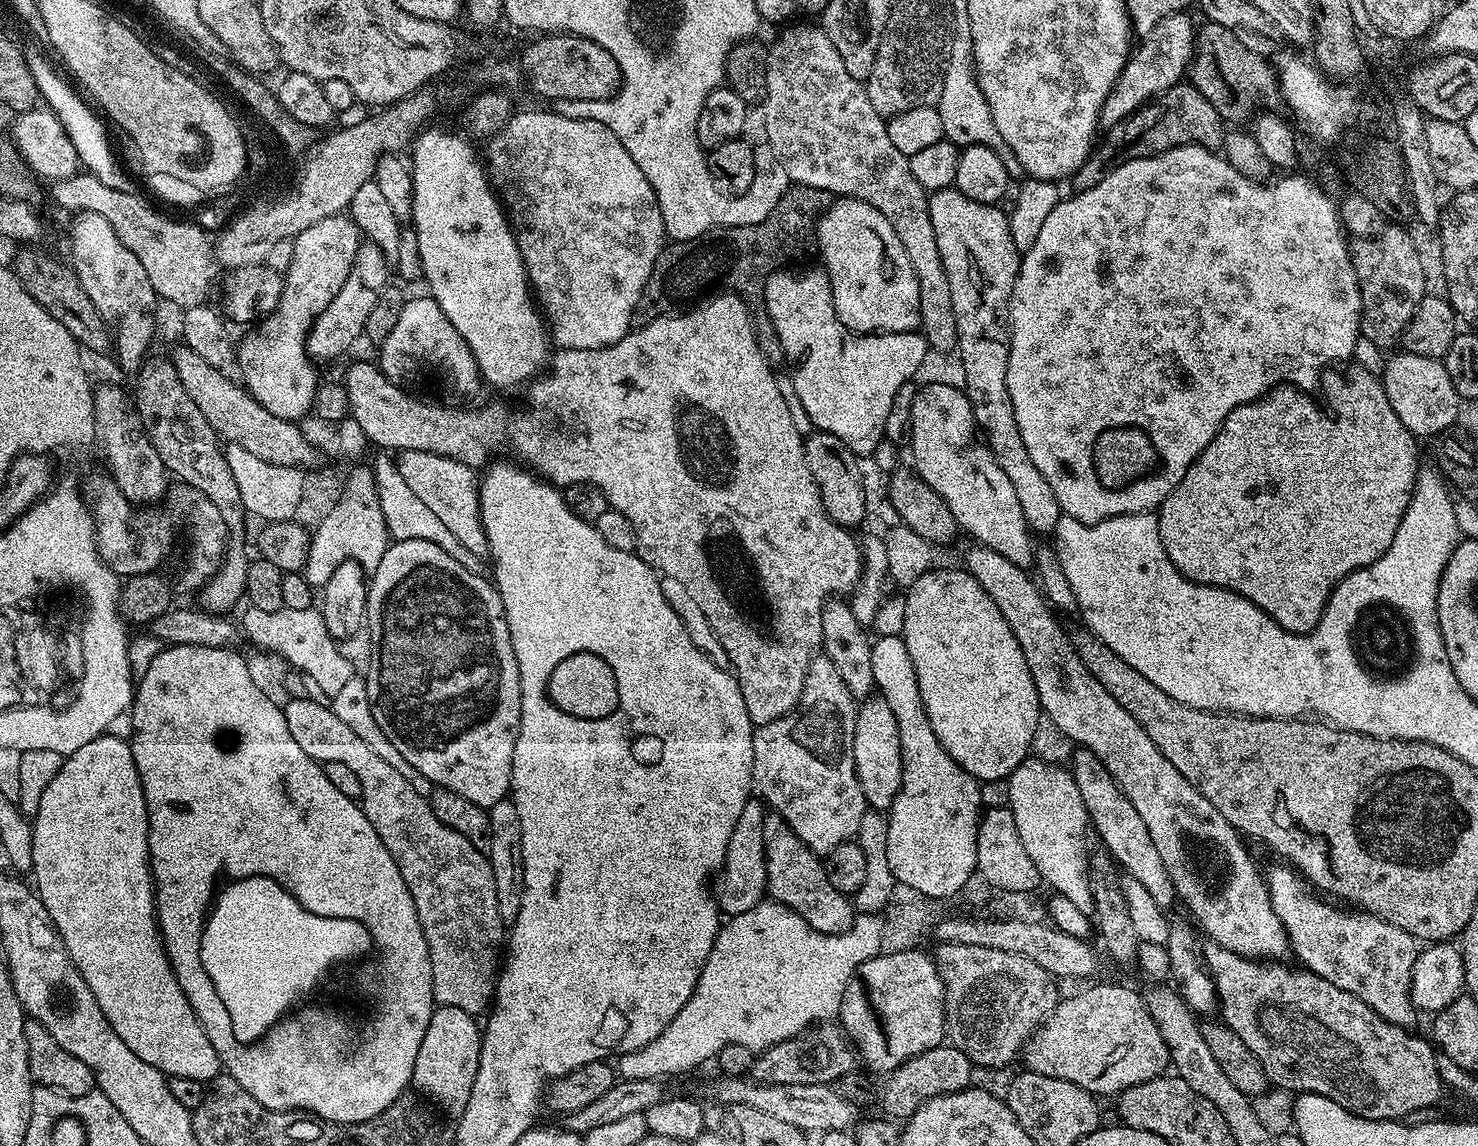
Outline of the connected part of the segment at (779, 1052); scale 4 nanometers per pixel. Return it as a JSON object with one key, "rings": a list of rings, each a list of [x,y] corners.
{"rings":[[[821,1022],[764,1049],[755,1057],[750,1071],[757,1084],[831,1084],[858,1068],[858,1053],[836,1022]]]}

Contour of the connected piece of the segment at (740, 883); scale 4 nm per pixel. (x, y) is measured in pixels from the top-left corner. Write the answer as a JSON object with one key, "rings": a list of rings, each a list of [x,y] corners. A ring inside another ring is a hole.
{"rings":[[[750,798],[746,806],[742,806],[742,814],[738,814],[738,822],[730,834],[730,842],[726,846],[724,864],[715,877],[714,899],[721,911],[729,917],[750,910],[765,899],[766,889],[770,883],[766,874],[766,858],[764,857],[764,818],[766,808],[756,798]]]}

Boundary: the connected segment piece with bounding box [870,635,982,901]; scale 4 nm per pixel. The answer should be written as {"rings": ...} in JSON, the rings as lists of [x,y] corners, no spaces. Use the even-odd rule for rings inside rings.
{"rings":[[[903,635],[876,636],[871,645],[875,691],[894,712],[904,763],[900,793],[886,813],[886,858],[890,858],[896,883],[905,883],[921,896],[943,901],[944,896],[960,894],[976,871],[981,785],[976,777],[959,768],[938,742],[922,706],[914,662],[910,662]]]}

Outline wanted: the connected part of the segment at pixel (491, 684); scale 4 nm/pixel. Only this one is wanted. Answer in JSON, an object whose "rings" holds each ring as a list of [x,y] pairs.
{"rings":[[[418,538],[397,540],[389,543],[388,549],[378,563],[375,572],[371,573],[368,586],[368,610],[366,613],[366,633],[372,639],[372,652],[376,657],[366,671],[366,683],[370,706],[374,710],[374,722],[382,726],[382,734],[390,738],[390,742],[397,748],[398,754],[418,770],[436,788],[454,790],[454,794],[462,794],[462,798],[470,798],[482,809],[494,807],[497,802],[509,795],[512,787],[512,759],[514,746],[520,733],[520,671],[518,658],[514,654],[514,646],[510,638],[510,626],[506,622],[506,614],[502,606],[502,598],[496,591],[495,583],[491,579],[470,574],[458,558],[446,554],[442,546],[434,542],[426,542]]]}

